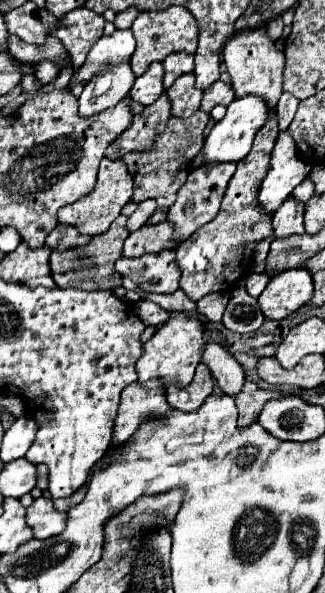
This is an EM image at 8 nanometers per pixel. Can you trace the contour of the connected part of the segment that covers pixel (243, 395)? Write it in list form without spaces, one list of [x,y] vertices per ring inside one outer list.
[[[246,378],[242,392],[238,396],[234,396],[236,406],[240,410],[240,418],[238,418],[240,428],[246,428],[246,424],[254,424],[258,420],[264,404],[274,398],[282,398],[282,396],[286,396],[286,394],[282,394],[280,390],[262,390],[252,380]]]

